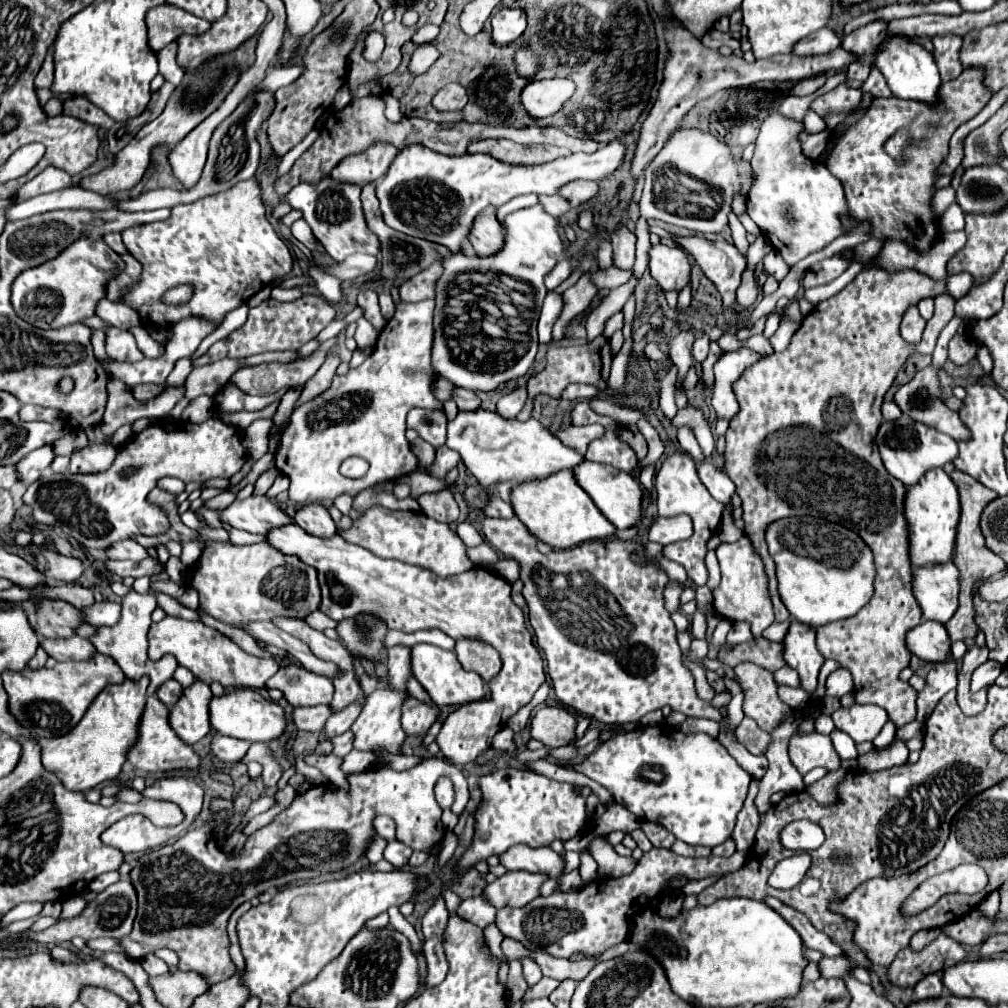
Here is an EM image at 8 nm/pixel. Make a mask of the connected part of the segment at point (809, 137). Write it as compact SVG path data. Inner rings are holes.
M823 130L823 132L819 132L819 134L807 134L807 132L803 132L803 134L801 134L803 154L805 154L807 158L811 158L811 160L817 160L819 154L823 152L823 148L827 146L829 138L831 138L831 132L829 132L829 130Z

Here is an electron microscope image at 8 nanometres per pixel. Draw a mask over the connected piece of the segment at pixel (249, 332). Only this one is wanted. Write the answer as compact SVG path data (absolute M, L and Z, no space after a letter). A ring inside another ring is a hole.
M303 294L301 298L293 302L279 302L279 300L267 298L259 306L249 310L249 318L241 328L237 328L227 338L215 342L207 350L205 356L193 362L193 366L213 364L223 358L245 358L245 356L261 354L261 352L271 352L271 350L281 350L281 352L293 350L295 352L303 344L313 340L333 318L335 318L333 306L323 296L317 296L317 294Z

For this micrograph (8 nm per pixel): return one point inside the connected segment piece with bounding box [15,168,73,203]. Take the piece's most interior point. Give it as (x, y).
(49, 180)

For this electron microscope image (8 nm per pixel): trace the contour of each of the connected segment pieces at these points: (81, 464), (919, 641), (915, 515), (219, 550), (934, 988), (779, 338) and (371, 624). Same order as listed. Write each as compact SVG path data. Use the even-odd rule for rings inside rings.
M87 444L85 448L73 450L69 472L79 474L79 472L105 470L105 466L113 462L113 456L115 456L115 448L111 444Z
M923 622L907 638L909 650L925 662L945 662L951 654L951 638L941 622Z
M929 470L917 486L907 488L909 494L905 498L905 518L911 530L911 562L913 566L925 568L935 564L947 564L955 558L955 538L957 524L961 518L959 492L949 474L941 470Z
M209 542L201 552L197 568L191 570L187 580L189 586L197 588L199 604L205 606L205 612L221 622L245 624L247 620L271 620L275 614L297 614L299 618L305 618L309 612L317 610L321 602L317 570L313 566L305 566L297 556L287 556L279 550L273 550L267 542L243 548L229 546L229 542Z
M929 974L929 976L925 976L925 978L915 986L915 992L917 992L917 998L919 998L919 1000L943 996L941 976L939 976L939 974Z
M789 318L781 319L777 331L769 339L774 350L779 352L785 350L799 326L799 322L794 322Z
M361 612L355 618L345 618L337 624L335 632L339 640L343 642L345 650L353 658L353 668L357 674L357 680L361 684L361 690L365 698L377 688L377 678L367 674L361 666L363 660L369 660L371 664L385 664L383 648L385 648L385 634L387 634L385 622L377 618L371 612Z

